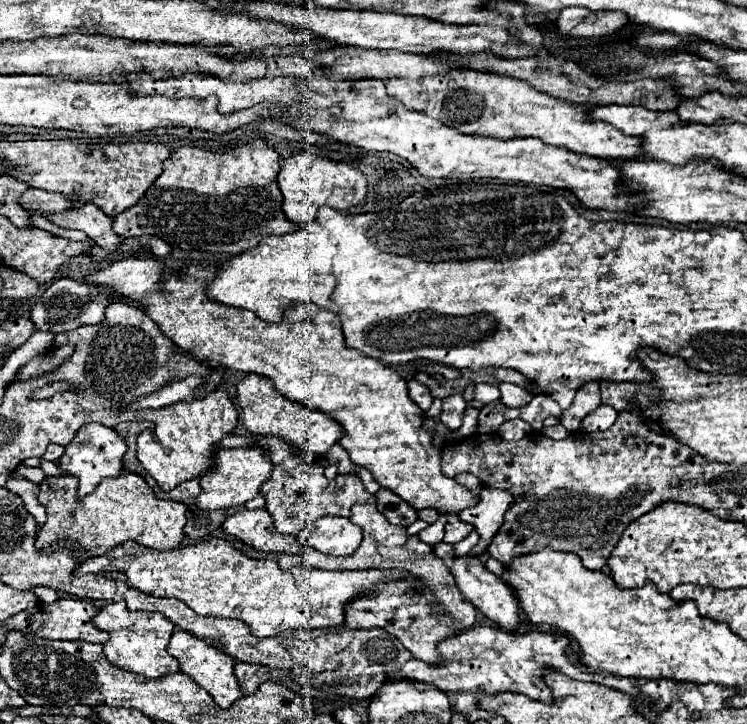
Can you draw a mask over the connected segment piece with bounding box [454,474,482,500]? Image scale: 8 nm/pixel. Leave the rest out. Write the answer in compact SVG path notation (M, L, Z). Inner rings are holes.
M460 474L460 476L456 476L454 478L458 484L462 484L464 488L468 488L474 496L476 496L476 500L480 498L480 490L482 490L482 484L474 478L474 476L470 476L470 474Z

